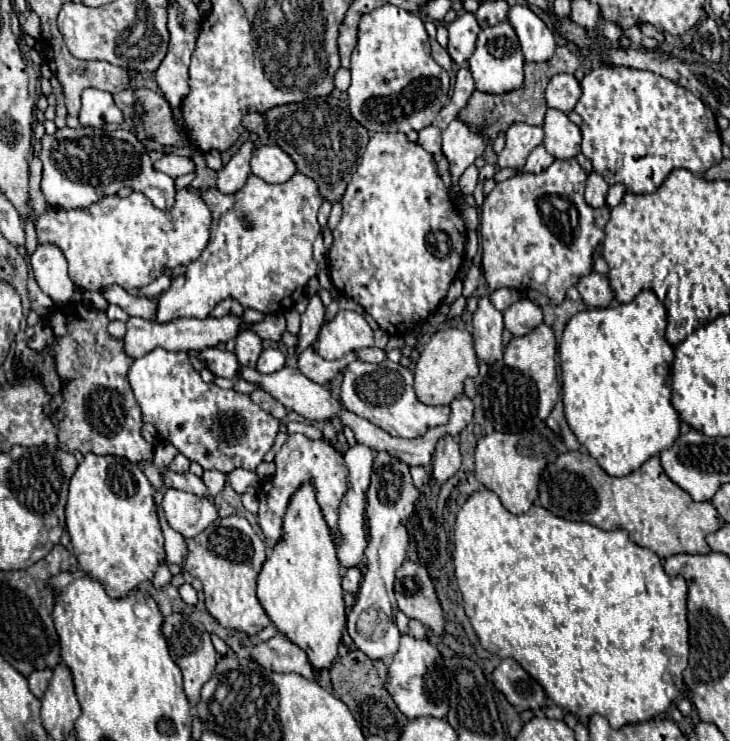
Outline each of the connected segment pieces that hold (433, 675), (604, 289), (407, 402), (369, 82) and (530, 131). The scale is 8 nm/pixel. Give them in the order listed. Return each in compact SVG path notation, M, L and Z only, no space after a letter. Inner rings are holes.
M404 634L400 638L400 650L396 652L388 668L388 678L384 684L386 690L392 694L396 706L408 720L416 720L422 716L444 718L448 712L450 676L438 648L428 640L416 640L414 636Z
M590 272L588 276L580 278L576 288L584 304L590 308L608 308L614 300L614 292L608 284L608 276L598 274L598 272Z
M354 360L344 370L340 390L340 402L346 410L356 412L392 436L418 438L424 436L428 428L442 426L450 418L450 406L428 406L418 400L414 392L414 374L400 362L384 360L380 364L368 364Z
M386 4L362 16L358 46L352 52L350 72L352 72L352 84L348 88L348 96L350 96L348 108L354 120L358 120L370 132L402 132L402 134L408 134L410 130L418 132L430 126L436 114L448 102L450 76L430 56L430 40L422 18L414 12L402 10L392 4Z
M512 124L506 130L504 150L498 154L498 168L520 168L526 164L528 154L542 144L544 130L530 124Z

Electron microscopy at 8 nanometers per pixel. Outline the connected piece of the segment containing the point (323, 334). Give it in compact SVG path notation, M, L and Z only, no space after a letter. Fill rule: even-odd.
M340 310L330 324L324 324L318 336L318 354L326 360L342 358L346 352L374 346L374 332L360 316L352 310Z

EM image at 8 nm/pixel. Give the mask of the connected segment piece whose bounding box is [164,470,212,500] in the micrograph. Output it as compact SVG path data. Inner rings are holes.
M166 472L164 476L164 482L166 486L172 486L172 488L178 488L178 490L184 490L184 492L192 492L196 496L202 496L202 498L208 498L212 500L206 484L202 482L202 478L198 478L196 474L192 472L186 472L186 474L174 474L174 472Z

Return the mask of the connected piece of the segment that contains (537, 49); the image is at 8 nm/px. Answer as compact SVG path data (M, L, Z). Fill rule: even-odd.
M528 6L510 8L508 20L518 34L526 62L546 62L550 56L554 56L554 34Z

